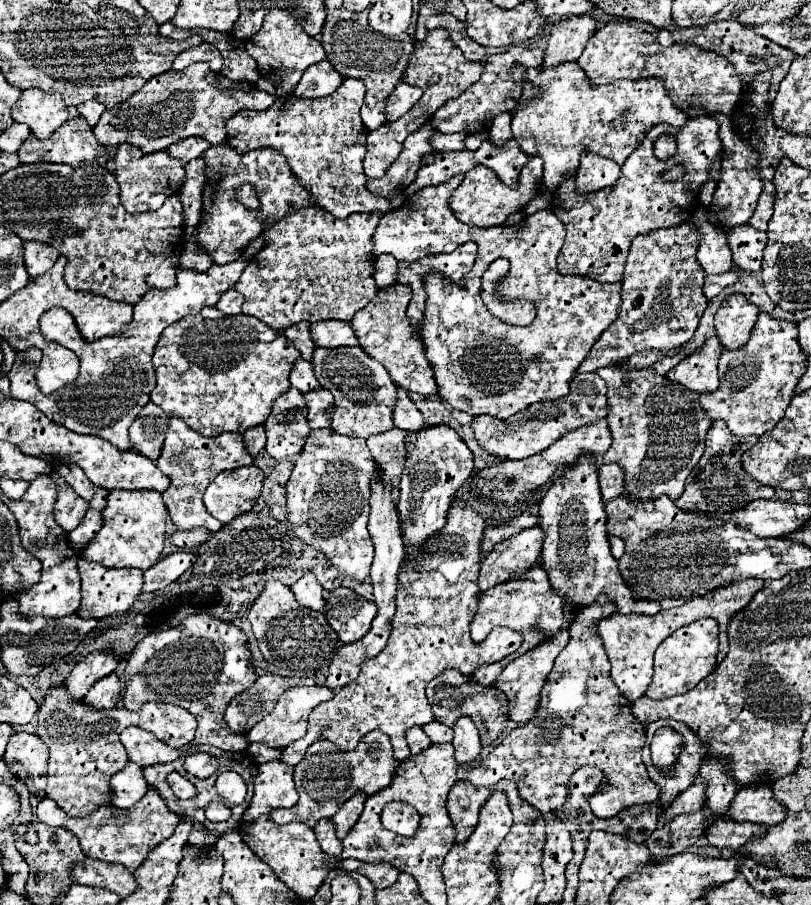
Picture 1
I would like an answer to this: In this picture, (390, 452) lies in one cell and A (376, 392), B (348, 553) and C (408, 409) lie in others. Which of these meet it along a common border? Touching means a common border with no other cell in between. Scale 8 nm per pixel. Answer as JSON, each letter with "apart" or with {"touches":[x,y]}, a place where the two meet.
{"A":{"touches":[380,433]},"B":{"touches":[370,452]},"C":{"touches":[400,428]}}

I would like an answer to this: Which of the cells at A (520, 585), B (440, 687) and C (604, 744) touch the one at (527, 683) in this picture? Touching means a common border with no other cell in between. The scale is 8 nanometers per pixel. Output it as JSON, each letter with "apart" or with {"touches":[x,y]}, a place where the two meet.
{"A":{"touches":[526,652]},"B":{"touches":[506,698]},"C":{"touches":[547,676]}}

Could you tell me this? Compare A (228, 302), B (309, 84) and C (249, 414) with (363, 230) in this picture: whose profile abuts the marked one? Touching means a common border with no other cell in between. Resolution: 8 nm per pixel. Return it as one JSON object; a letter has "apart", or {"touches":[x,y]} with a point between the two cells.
{"A":{"touches":[242,296]},"B":"apart","C":{"touches":[262,321]}}

